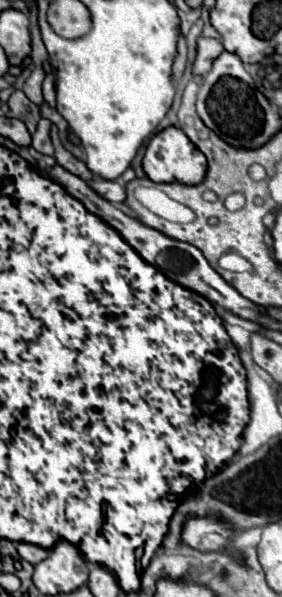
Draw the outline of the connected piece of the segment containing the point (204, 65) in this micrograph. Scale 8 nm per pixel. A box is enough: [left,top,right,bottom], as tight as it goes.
[194,37,224,77]

